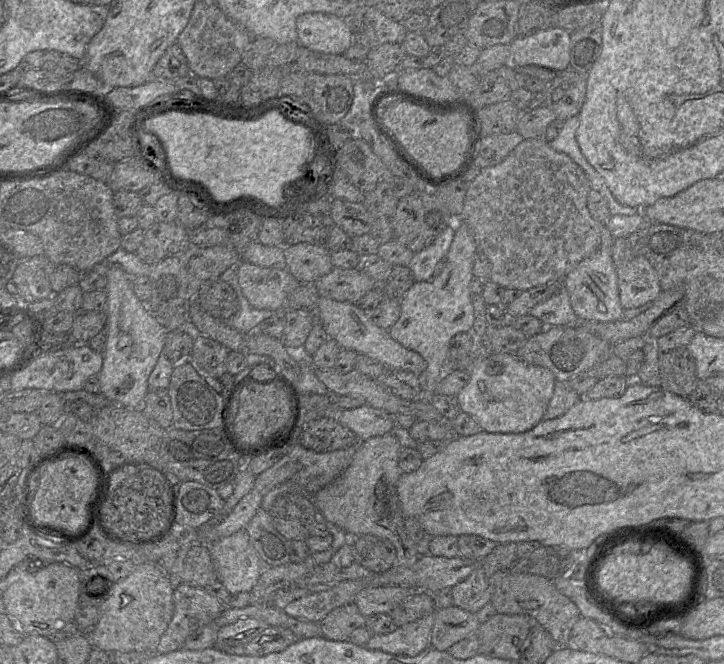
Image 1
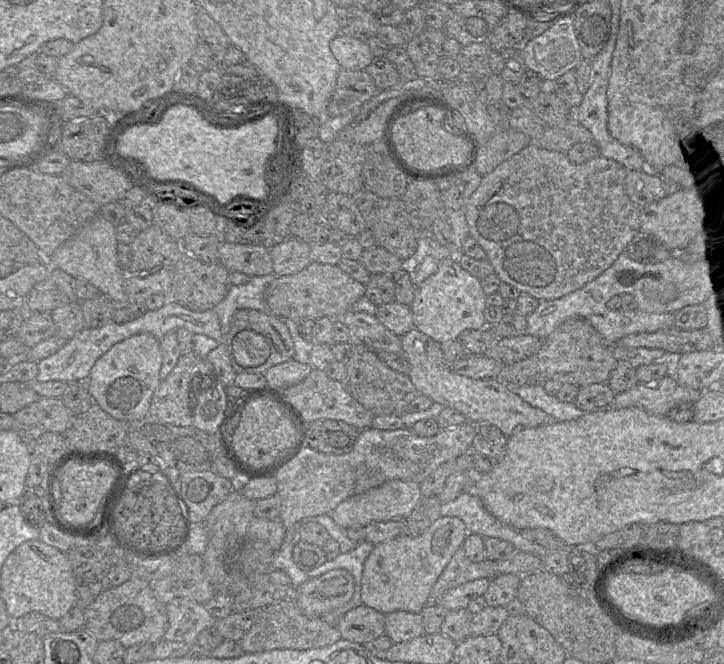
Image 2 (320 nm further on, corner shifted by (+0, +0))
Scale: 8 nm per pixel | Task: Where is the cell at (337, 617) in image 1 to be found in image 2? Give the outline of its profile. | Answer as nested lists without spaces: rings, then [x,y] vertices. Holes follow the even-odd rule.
[[[395,611],[385,615],[385,635],[393,643],[408,641],[425,634],[419,613]]]

